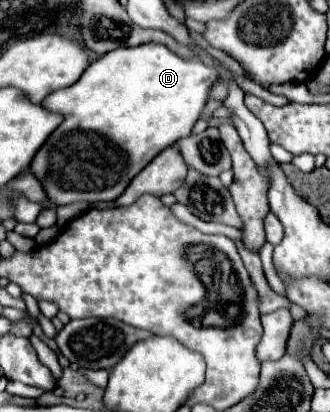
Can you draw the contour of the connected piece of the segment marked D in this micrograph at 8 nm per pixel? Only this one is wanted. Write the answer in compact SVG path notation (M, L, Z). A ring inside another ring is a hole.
M144 43L140 47L124 47L104 53L88 65L74 85L52 91L52 95L42 101L48 111L60 113L64 121L34 155L30 173L42 183L48 201L58 207L78 201L92 203L116 199L162 149L190 135L214 81L214 69L206 67L200 59L184 61L164 45Z

